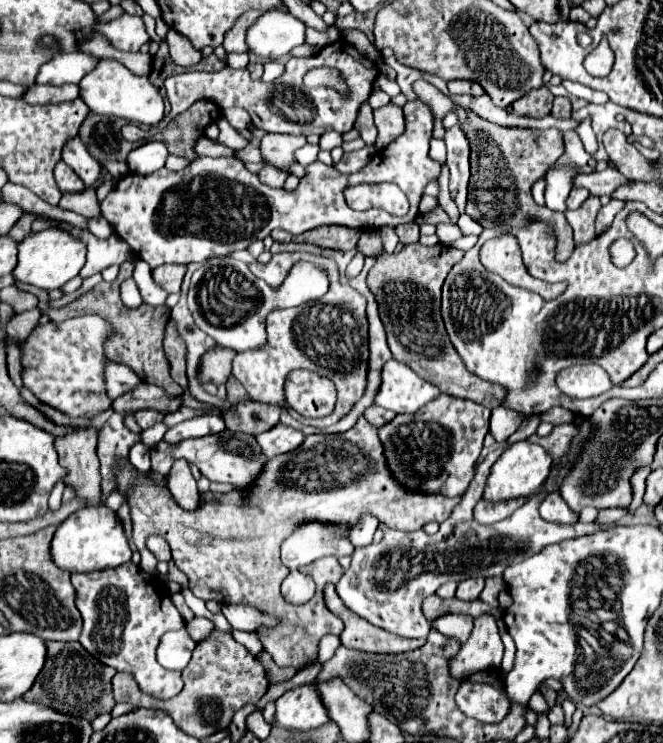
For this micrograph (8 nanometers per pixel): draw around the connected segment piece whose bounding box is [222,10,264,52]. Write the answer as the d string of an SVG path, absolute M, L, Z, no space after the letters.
M250 10L238 18L234 28L224 38L222 46L226 48L226 52L248 52L246 32L248 32L248 26L252 26L252 22L256 22L256 18L260 18L260 14L264 14L264 10Z

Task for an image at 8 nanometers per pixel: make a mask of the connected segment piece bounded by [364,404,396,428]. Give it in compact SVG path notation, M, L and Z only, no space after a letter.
M370 406L368 410L366 410L366 414L364 414L364 418L372 424L372 426L376 426L376 428L380 428L380 426L384 426L384 424L388 424L392 418L394 418L396 414L394 412L390 412L390 410L384 410L384 408L380 408L380 406Z

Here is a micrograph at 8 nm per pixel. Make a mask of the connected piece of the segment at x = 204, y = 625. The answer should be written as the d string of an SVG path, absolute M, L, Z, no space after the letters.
M192 618L190 622L186 622L186 628L196 642L202 642L210 636L210 632L214 630L214 624L208 618Z

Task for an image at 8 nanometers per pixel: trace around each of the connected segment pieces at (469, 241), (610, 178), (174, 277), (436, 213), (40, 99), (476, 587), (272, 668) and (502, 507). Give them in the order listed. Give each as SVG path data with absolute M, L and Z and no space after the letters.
M468 235L468 236L463 236L462 238L449 243L448 246L456 249L460 249L463 251L468 251L472 247L475 246L475 244L478 241L478 237L474 235Z
M606 168L604 172L592 172L592 174L580 174L574 178L574 186L584 186L590 190L590 194L602 196L602 194L612 194L616 188L628 184L630 180L618 174L614 168Z
M164 264L152 270L154 282L166 292L180 292L184 274L186 274L186 266L176 266L176 264Z
M436 206L436 208L434 210L430 210L428 214L420 214L417 216L415 222L419 225L425 223L437 225L440 223L450 223L450 217L441 206Z
M64 84L64 86L32 86L26 94L24 100L28 104L60 104L68 100L80 98L80 86L78 84Z
M468 578L458 584L456 598L460 600L476 600L484 588L484 578Z
M260 652L258 654L258 660L262 662L262 666L266 668L266 676L270 680L270 684L276 684L276 682L282 682L282 680L288 680L296 674L296 668L280 668L272 656L268 652Z
M520 496L520 498L512 498L512 500L506 500L506 502L488 502L488 500L480 500L476 504L476 510L474 510L474 518L480 522L480 524L494 524L498 520L502 520L504 516L510 516L518 506L522 506L528 498L532 496Z

